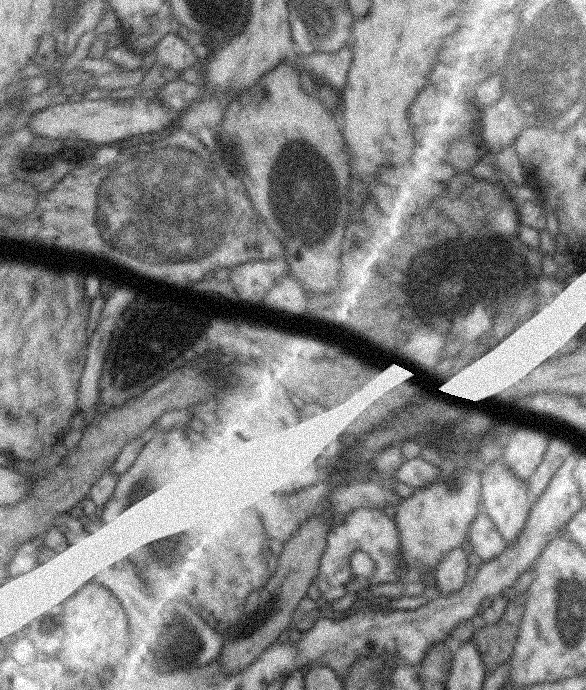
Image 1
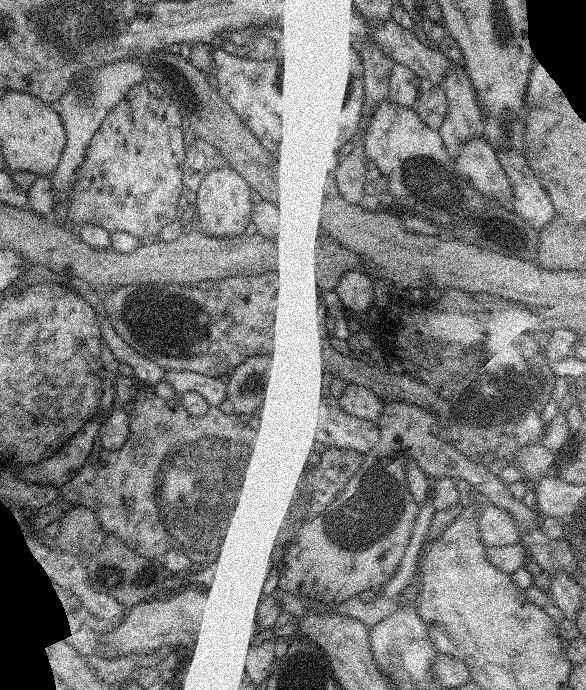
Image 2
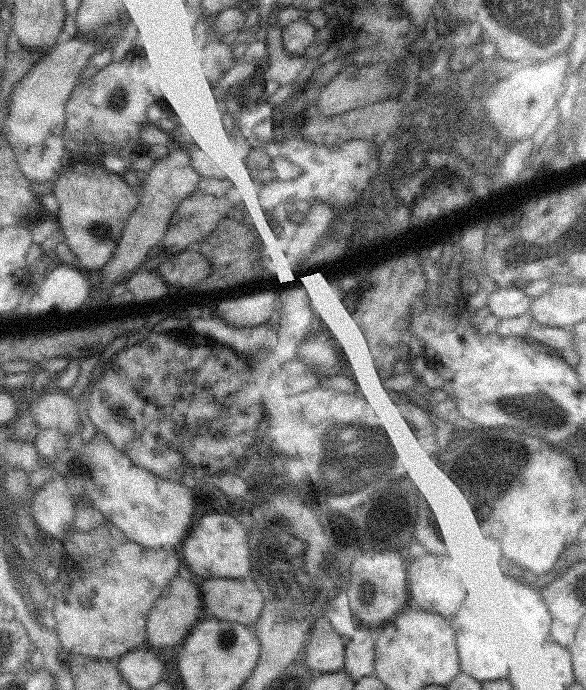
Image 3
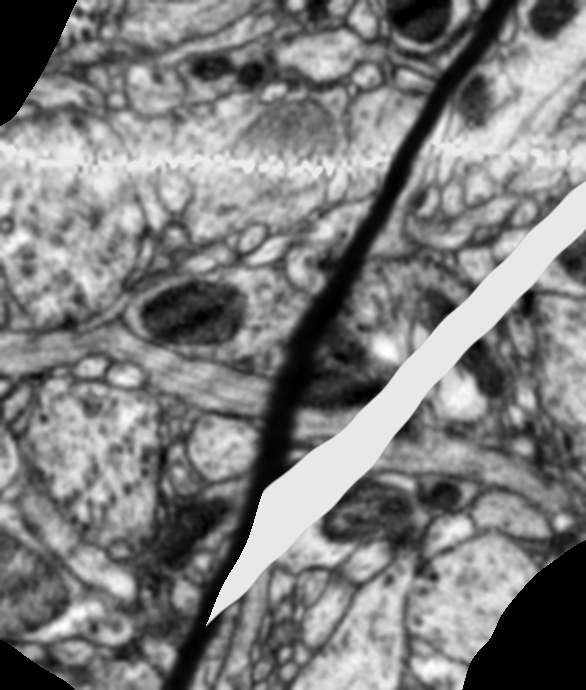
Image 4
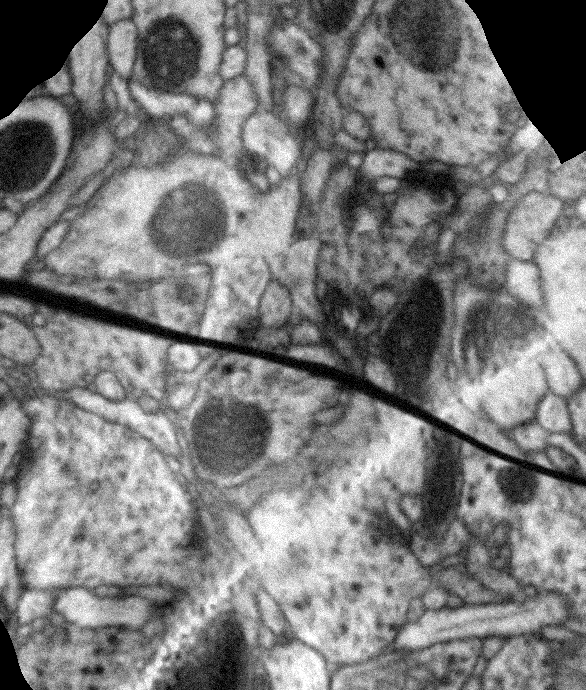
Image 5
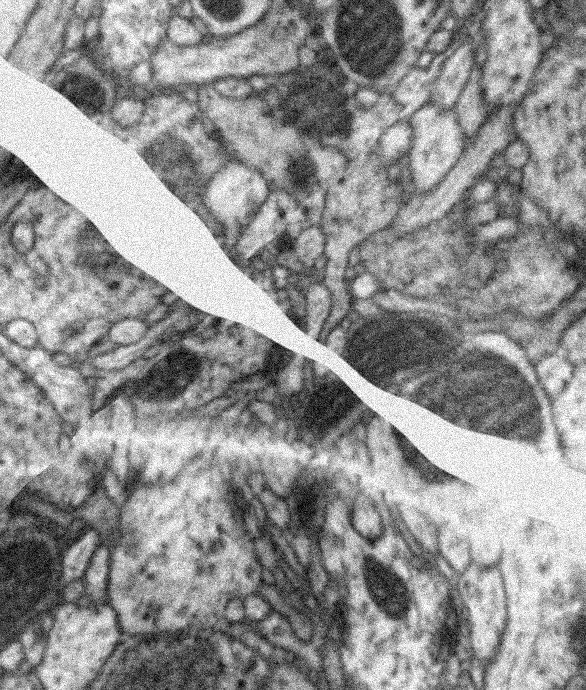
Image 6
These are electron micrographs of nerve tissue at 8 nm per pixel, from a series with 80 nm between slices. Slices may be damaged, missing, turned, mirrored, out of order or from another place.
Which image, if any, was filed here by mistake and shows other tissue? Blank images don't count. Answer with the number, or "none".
3

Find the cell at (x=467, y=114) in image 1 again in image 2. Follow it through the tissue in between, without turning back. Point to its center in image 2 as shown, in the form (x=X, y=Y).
(x=499, y=530)

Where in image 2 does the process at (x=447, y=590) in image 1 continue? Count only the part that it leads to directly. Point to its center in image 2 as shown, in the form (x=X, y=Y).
(x=402, y=91)

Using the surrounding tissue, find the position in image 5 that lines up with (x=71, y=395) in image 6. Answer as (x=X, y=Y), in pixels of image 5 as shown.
(x=165, y=435)

